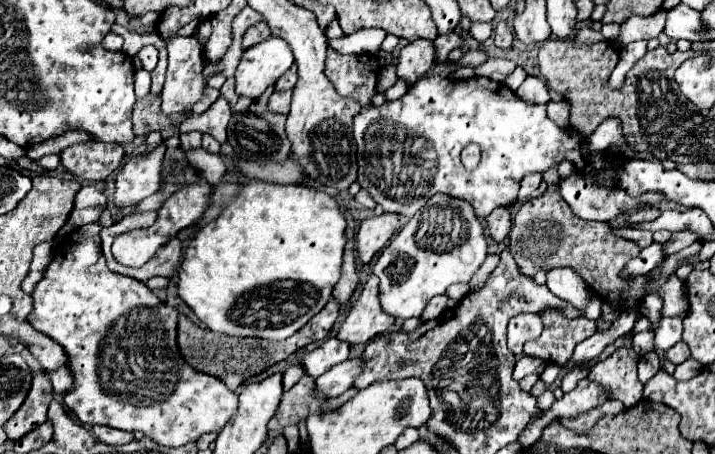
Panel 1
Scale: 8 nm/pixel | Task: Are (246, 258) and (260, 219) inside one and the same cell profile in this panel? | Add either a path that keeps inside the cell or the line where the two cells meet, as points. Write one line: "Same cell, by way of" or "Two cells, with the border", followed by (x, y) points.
Same cell, by way of (258, 240)

